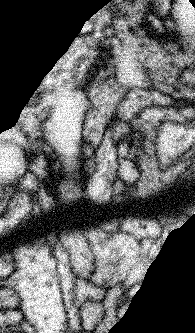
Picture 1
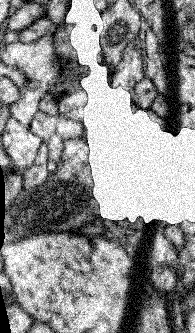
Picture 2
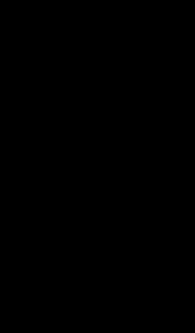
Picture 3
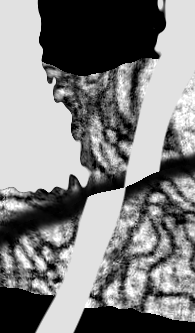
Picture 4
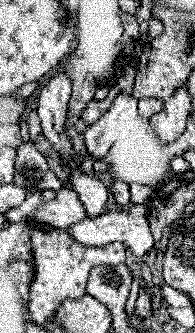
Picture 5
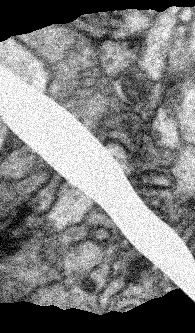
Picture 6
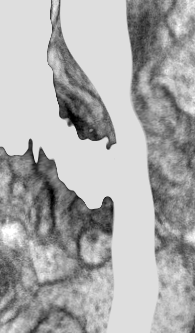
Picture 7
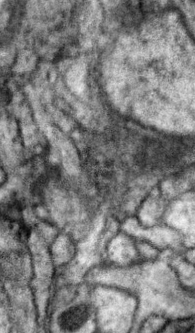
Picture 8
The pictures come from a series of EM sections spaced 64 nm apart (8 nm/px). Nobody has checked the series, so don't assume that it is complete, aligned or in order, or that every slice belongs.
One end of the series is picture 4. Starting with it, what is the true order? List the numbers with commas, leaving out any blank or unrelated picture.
4, 7, 6, 5, 1, 8, 2

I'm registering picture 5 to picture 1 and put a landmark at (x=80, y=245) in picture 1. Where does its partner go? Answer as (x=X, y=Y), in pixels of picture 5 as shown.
(x=11, y=190)

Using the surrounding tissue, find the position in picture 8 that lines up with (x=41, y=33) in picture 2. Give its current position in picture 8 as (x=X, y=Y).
(x=145, y=323)

